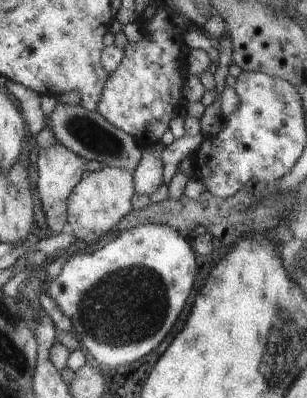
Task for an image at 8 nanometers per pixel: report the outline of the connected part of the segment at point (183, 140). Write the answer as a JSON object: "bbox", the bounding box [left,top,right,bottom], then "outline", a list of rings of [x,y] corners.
{"bbox":[160,133,204,185],"outline":[[[202,133],[196,134],[196,136],[183,135],[180,138],[174,139],[170,145],[166,145],[163,148],[160,154],[164,166],[164,183],[167,185],[170,184],[170,180],[172,180],[172,177],[176,174],[176,170],[178,170],[182,160],[188,157],[194,157],[204,137]]]}

